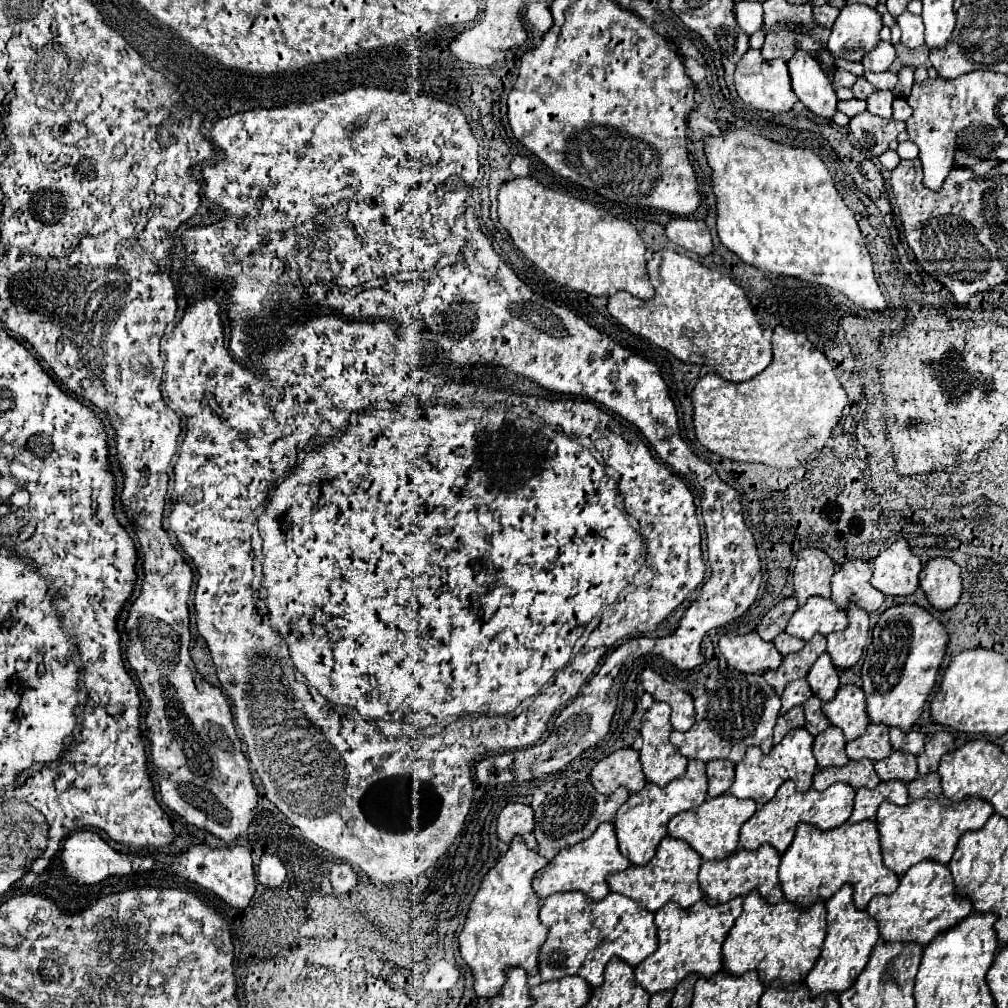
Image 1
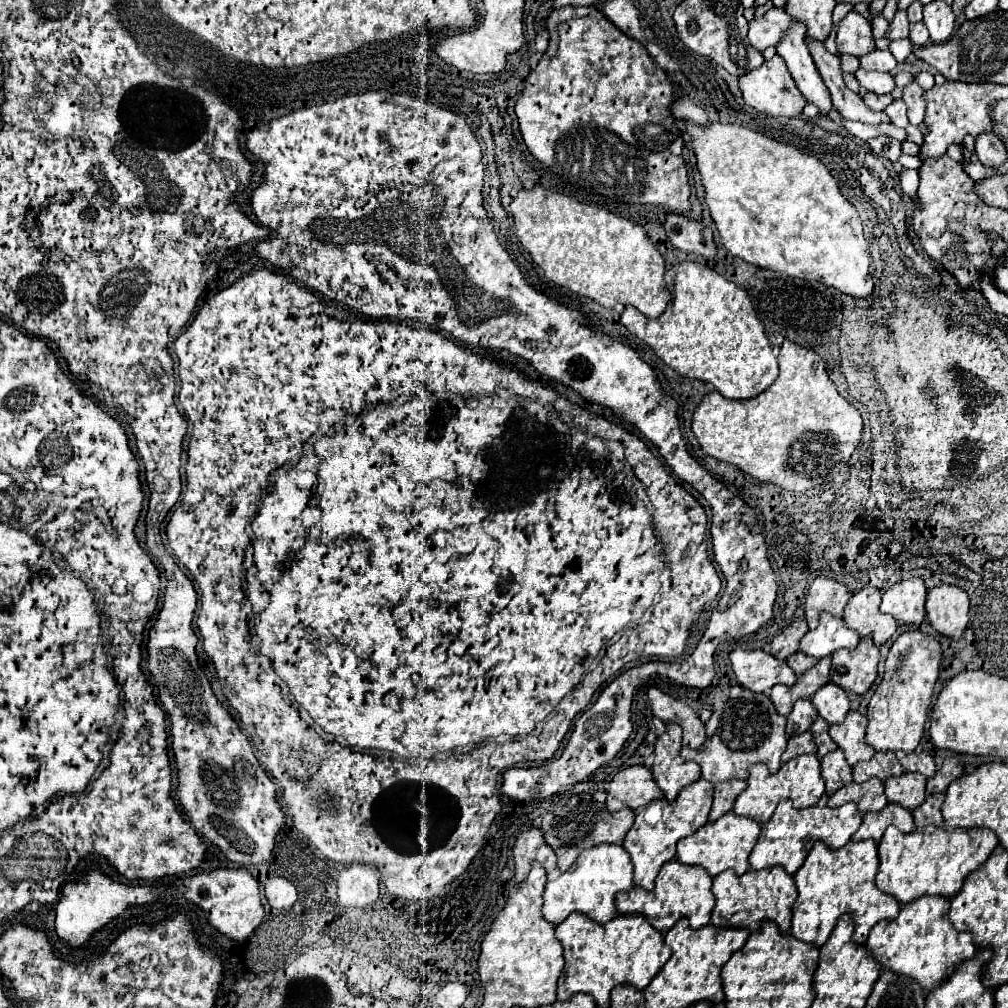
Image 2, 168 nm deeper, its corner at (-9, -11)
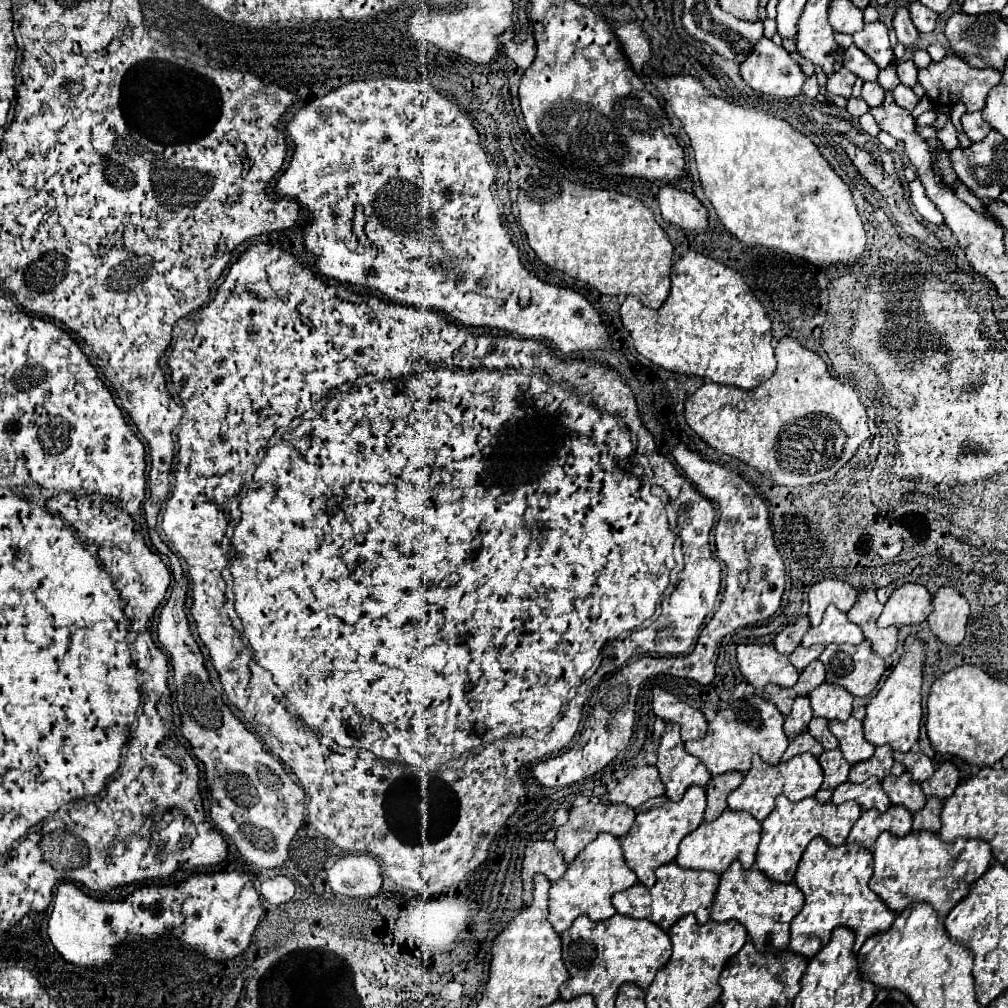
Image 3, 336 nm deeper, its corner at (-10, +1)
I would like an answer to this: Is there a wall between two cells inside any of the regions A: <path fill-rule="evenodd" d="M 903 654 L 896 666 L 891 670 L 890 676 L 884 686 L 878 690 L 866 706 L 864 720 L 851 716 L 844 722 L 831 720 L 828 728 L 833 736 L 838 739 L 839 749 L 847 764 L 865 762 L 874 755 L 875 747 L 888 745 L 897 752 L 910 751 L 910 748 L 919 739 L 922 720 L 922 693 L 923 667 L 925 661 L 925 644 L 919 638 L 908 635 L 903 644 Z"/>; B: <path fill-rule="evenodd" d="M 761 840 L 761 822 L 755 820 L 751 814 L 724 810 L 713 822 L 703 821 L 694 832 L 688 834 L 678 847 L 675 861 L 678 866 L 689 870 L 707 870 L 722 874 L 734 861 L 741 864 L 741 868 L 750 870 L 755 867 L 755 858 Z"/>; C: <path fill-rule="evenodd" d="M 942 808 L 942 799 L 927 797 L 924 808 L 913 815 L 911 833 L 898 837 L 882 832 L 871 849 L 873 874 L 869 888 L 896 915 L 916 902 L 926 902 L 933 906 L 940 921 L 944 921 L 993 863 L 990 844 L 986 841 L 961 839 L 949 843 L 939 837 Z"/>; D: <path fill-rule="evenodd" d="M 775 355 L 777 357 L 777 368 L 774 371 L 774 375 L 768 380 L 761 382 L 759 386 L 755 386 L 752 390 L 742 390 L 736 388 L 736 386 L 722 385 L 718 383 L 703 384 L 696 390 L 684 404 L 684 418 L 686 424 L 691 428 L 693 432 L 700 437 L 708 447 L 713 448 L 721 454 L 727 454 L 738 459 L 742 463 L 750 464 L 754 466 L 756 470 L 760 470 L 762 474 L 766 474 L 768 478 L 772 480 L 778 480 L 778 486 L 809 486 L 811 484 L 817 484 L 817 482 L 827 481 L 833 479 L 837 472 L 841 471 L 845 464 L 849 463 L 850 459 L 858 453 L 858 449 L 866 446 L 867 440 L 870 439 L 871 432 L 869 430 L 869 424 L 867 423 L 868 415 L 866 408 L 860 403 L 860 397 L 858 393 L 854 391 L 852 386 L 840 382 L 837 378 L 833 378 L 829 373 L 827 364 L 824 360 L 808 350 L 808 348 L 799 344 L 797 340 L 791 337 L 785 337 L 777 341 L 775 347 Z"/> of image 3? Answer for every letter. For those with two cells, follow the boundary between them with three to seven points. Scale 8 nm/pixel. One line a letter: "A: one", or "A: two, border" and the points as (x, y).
A: two, border (861, 720), (863, 736), (875, 746)
B: one
C: two, border (911, 832), (927, 830), (938, 834)
D: one

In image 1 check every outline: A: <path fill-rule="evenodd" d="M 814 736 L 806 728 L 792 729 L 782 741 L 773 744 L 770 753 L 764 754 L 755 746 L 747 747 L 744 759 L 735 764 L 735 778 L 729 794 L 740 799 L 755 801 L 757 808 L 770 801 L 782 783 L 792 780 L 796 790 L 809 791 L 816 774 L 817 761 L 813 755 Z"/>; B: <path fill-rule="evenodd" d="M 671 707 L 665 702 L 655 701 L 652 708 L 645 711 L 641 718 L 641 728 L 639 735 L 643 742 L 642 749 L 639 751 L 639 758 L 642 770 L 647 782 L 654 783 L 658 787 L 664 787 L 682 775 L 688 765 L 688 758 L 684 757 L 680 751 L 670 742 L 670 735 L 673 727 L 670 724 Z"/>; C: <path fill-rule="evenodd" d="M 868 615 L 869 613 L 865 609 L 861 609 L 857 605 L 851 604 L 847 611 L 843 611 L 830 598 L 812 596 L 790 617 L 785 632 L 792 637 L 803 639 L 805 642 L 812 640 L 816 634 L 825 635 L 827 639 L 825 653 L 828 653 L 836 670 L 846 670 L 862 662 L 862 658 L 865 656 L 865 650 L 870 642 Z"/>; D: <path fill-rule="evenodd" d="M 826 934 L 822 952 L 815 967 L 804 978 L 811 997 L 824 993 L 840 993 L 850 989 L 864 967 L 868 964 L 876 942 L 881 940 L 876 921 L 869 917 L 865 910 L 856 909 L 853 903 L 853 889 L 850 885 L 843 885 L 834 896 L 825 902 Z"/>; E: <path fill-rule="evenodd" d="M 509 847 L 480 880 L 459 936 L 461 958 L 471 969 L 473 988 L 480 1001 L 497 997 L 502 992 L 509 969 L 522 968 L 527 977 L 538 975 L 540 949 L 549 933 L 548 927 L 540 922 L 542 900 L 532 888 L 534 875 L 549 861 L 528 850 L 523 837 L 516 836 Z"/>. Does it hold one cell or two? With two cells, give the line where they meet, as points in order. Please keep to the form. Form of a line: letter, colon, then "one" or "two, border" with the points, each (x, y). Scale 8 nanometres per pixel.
A: one
B: one
C: two, border (847, 611), (847, 625), (839, 631), (830, 632), (826, 636)
D: one
E: one

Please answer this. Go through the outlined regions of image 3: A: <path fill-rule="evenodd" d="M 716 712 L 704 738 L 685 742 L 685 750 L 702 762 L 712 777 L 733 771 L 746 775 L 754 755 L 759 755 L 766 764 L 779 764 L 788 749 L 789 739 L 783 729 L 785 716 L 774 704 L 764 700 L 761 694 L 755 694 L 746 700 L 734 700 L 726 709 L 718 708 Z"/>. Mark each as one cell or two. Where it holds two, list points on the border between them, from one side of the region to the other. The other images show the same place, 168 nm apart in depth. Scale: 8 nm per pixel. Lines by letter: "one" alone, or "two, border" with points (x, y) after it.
A: one

